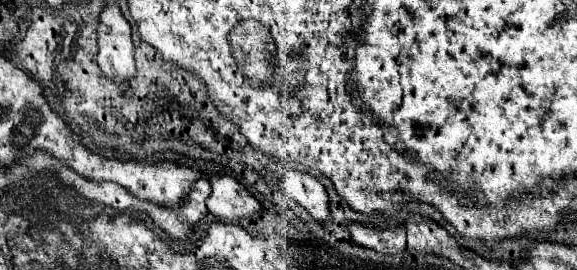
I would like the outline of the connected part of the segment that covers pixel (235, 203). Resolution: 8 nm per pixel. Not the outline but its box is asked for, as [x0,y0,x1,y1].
[207,172,261,222]

